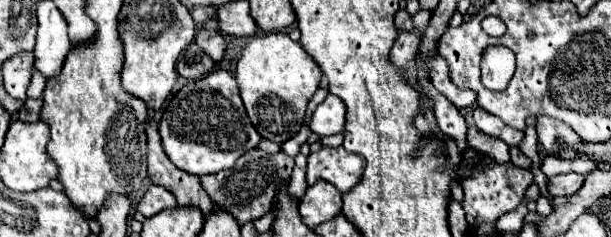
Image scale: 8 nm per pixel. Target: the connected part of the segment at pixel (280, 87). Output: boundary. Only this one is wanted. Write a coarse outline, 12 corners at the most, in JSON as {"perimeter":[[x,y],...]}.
{"perimeter":[[288,33],[256,35],[236,81],[260,137],[284,143],[320,85]]}

